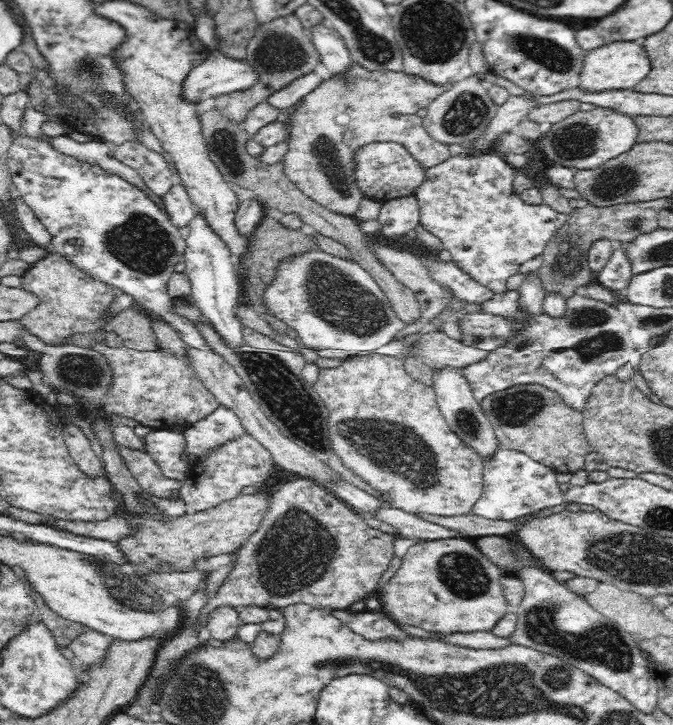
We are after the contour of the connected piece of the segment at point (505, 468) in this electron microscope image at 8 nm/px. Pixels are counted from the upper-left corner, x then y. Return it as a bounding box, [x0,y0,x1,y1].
[472,448,567,520]

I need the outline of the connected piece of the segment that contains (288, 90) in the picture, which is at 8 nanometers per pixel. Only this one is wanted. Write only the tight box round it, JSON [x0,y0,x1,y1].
[266,73,323,110]

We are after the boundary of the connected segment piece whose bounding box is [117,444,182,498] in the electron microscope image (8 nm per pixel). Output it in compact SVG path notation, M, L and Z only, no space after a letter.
M118 444L117 448L139 487L158 498L179 498L177 492L182 489L182 482L165 478L160 466L145 451L132 450Z

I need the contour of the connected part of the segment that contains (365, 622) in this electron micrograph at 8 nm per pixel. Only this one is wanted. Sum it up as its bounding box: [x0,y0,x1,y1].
[326,610,412,641]

